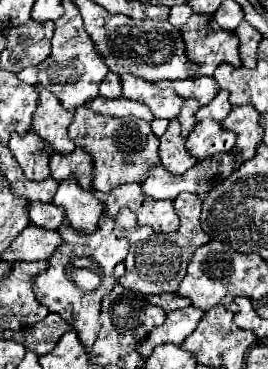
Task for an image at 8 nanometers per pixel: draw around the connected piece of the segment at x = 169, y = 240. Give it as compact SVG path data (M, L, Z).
M188 192L180 194L174 200L174 208L176 214L180 216L180 228L172 234L154 234L150 240L136 242L124 260L126 274L118 280L120 286L126 286L128 290L136 290L142 294L164 294L164 292L174 294L178 290L178 284L186 274L194 250L204 246L208 242L208 236L200 226L202 200L196 194L188 194Z

